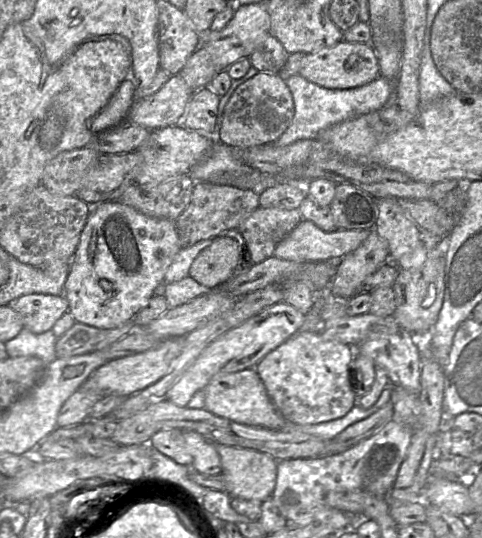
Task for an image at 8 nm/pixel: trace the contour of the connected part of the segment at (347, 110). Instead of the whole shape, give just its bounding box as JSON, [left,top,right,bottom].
[273,74,393,146]

